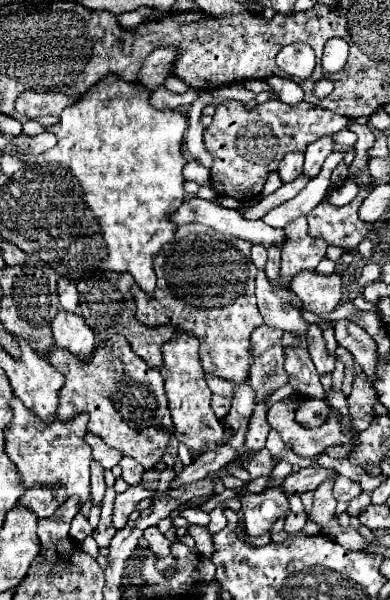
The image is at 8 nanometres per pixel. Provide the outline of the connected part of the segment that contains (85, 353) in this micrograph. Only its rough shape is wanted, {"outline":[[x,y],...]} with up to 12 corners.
{"outline":[[80,315],[52,321],[54,341],[84,363],[96,351],[94,333]]}

